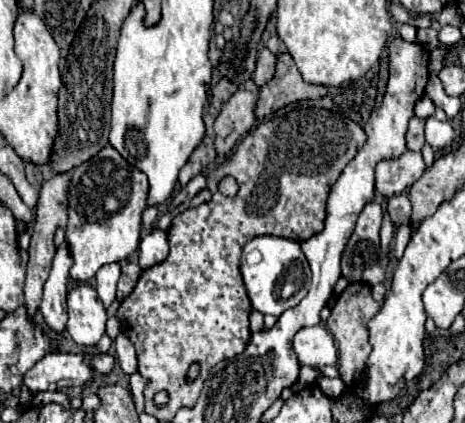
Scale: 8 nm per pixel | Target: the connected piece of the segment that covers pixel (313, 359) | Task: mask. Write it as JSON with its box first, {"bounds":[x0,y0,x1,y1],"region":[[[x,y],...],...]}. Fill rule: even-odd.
{"bounds":[293,325,337,367],"region":[[[323,325],[301,329],[293,339],[293,347],[301,365],[323,367],[337,363],[335,339]]]}

